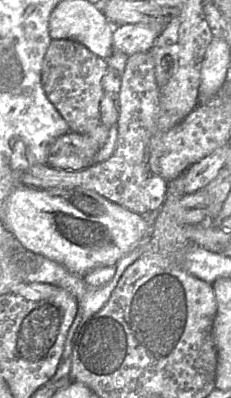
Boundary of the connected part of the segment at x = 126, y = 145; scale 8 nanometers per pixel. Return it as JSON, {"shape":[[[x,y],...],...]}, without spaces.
{"shape":[[[139,52],[128,56],[118,94],[118,137],[112,156],[80,171],[52,168],[37,164],[19,177],[22,186],[37,189],[84,188],[95,191],[106,199],[138,214],[155,215],[145,204],[144,191],[152,175],[147,164],[147,148],[155,133],[158,121],[159,92],[154,77],[154,61],[149,53]]]}

